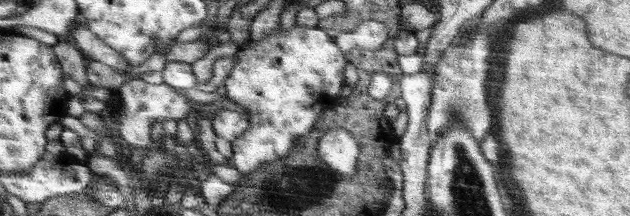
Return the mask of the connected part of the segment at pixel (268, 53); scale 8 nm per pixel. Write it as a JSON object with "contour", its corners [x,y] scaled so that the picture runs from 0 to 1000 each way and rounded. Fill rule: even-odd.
{"contour":[[[468,116],[459,139],[444,125],[419,181],[397,181],[379,227],[367,273],[371,315],[356,370],[356,407],[363,463],[387,491],[397,560],[395,588],[367,657],[371,769],[383,801],[403,796],[427,741],[452,731],[468,681],[468,657],[497,602],[506,537],[533,481],[533,454],[546,398],[549,273],[543,269],[543,236],[533,213],[530,171],[505,120],[481,134]]]}

